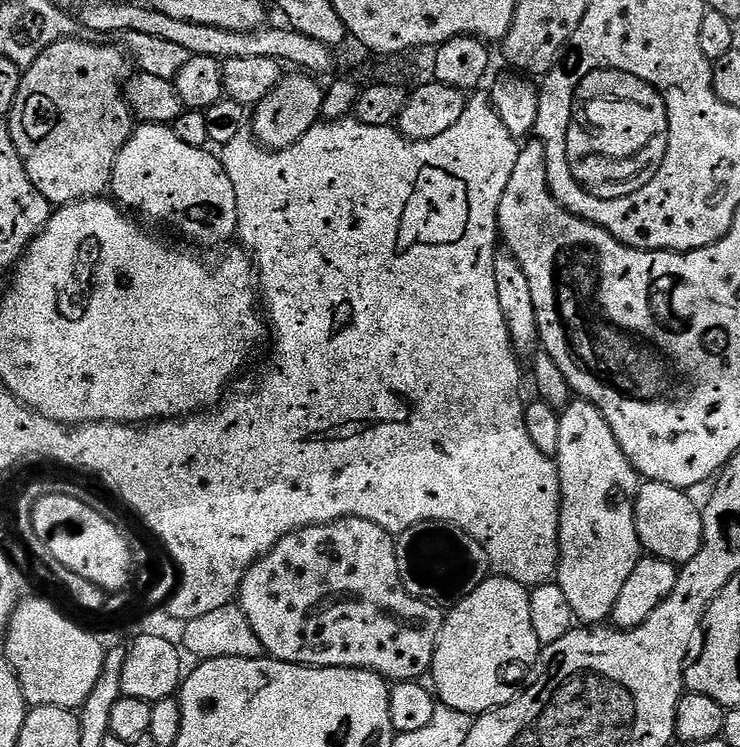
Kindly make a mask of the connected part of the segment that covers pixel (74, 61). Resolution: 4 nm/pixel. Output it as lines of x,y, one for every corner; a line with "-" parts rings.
87,39
79,40
63,40
49,48
35,60
34,63
26,69
20,78
20,89
18,90
18,98
14,102
10,113
10,119
7,121
9,130
12,131
12,141
18,150
18,154
22,158
22,162
26,166
26,174
30,178
30,182
34,182
34,186
38,190
38,194
42,194
54,206
63,206
72,204
76,200
95,200
103,197
109,191
112,183
112,171
114,170
114,162
118,158
118,154
122,150
122,146
126,146
126,142
132,136
134,127
134,113
126,99
125,89
120,88
120,76
127,77
129,75
128,66
130,60
127,55
119,47
111,48
111,43
97,42
89,43

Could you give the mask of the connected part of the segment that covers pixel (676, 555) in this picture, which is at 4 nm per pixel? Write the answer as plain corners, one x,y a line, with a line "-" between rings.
645,481
636,496
635,520
641,547
649,554
678,566
688,564
704,544
701,507
683,489

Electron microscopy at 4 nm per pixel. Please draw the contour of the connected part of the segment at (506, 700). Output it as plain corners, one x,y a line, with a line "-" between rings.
492,574
482,581
478,590
447,609
444,625
436,639
430,673
435,699
443,707
475,718
484,712
506,706
532,683
541,667
542,646
538,642
538,634
534,634
533,624
530,623
528,594
529,589
518,582

